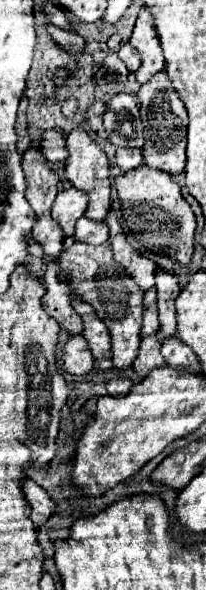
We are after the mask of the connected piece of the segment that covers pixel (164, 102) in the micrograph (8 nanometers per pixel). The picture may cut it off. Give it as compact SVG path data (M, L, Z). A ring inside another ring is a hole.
M161 70L153 74L153 78L141 84L137 98L141 100L141 118L145 122L145 164L151 168L165 170L169 174L179 174L185 168L185 144L187 144L187 110L181 102L173 82L169 80L167 72Z

